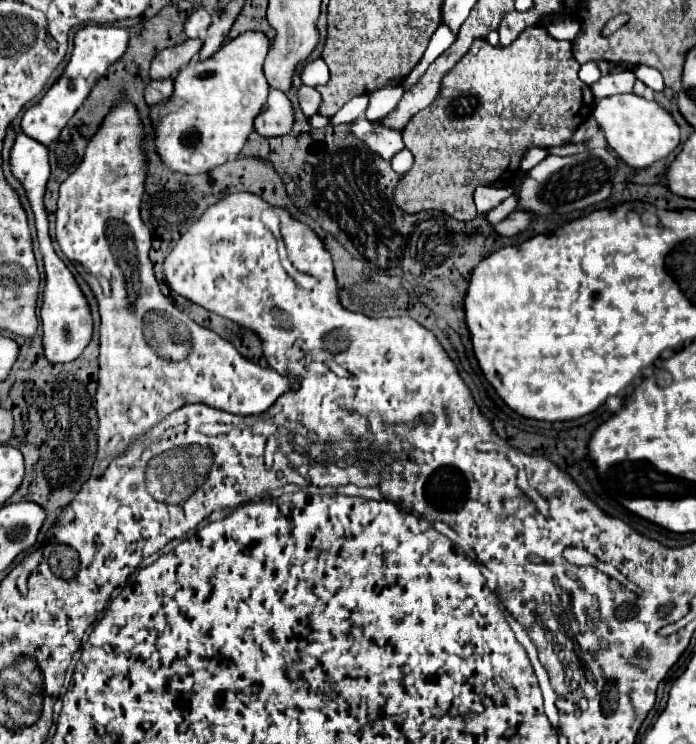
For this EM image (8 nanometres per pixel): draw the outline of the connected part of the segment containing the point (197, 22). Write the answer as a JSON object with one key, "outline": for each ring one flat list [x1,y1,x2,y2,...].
{"outline":[[204,7,192,9,190,15,184,21,184,33,188,37,192,37,192,39,194,37,204,37,206,29,210,27,210,23,212,23,212,17,210,17,210,13]]}

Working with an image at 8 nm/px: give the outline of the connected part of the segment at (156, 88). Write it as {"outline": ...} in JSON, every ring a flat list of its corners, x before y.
{"outline":[[152,79,146,89,144,89,144,97,148,105,156,105,162,99,168,99,172,95,174,89,174,81,172,79]]}

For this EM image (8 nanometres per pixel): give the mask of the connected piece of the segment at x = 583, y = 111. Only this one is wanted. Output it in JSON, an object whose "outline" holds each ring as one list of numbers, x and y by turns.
{"outline":[[534,25,530,29,524,29,518,35,518,39,514,43,510,43,508,47,502,47,502,45,494,47,486,39,474,39,468,55,462,61,458,61,454,65,454,69,448,71,446,77,442,79,442,89,440,89,436,101,430,107,418,111,410,119,410,123,404,127,404,131,402,131,404,145,414,155,414,165,410,167,410,171,406,175,400,177,398,185,394,187,394,201,396,201,396,205,404,213,410,213,410,215,420,213,420,211,434,211,436,209,436,211,446,213,452,219,458,219,458,221,470,221,470,219,474,219,474,217,470,217,470,215,476,215,476,205,474,205,472,195,474,195,474,189,478,185,510,185,512,183,512,177,520,169,522,153,524,153,526,147,530,147,530,143,538,143,542,147,558,147,558,145,564,145,564,143,570,141,570,135,574,133,574,127,578,127,578,123,582,123,582,119,588,119,590,117,590,111,594,107,594,97,592,97,590,89,586,89,586,85,578,79,578,69,580,69,580,65,572,57,572,43,570,41,550,39,550,35,540,25]]}

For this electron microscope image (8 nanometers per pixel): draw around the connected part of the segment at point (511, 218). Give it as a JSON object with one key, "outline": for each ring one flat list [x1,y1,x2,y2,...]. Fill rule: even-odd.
{"outline":[[514,211,510,213,506,219,502,219,498,225,494,225,494,231,496,235,502,235,502,237,512,237,520,231,524,231,528,225,530,225,530,215,526,215,524,211]]}

